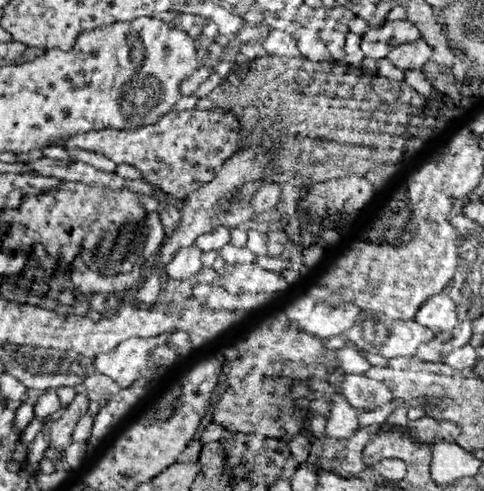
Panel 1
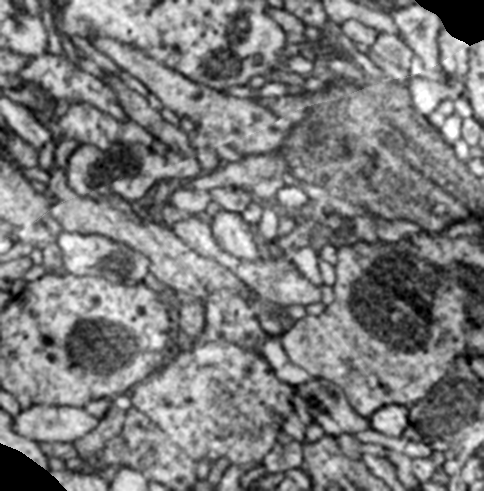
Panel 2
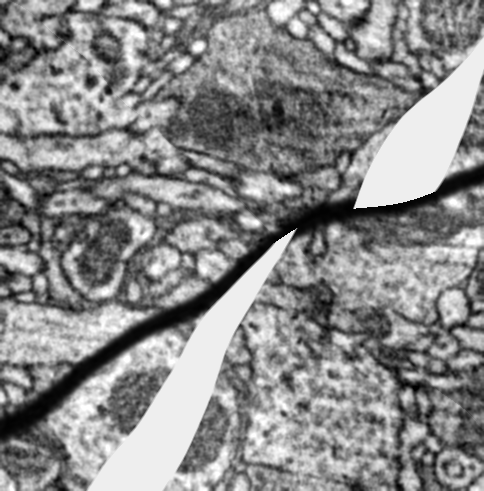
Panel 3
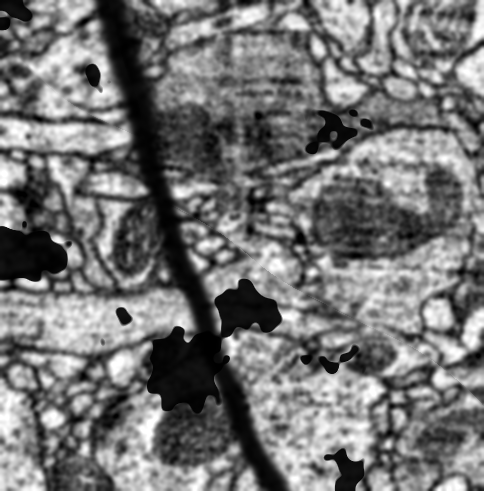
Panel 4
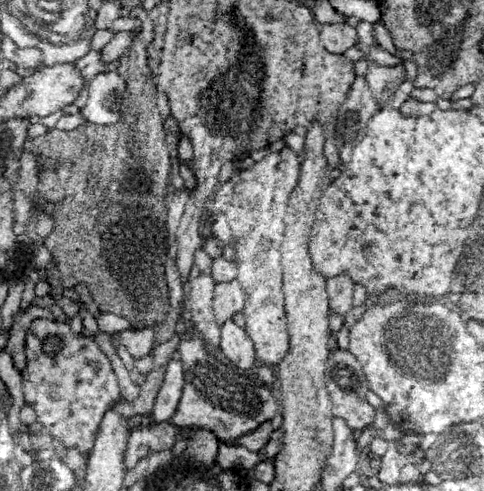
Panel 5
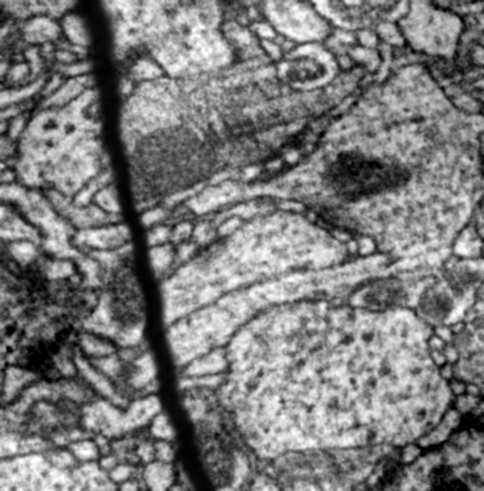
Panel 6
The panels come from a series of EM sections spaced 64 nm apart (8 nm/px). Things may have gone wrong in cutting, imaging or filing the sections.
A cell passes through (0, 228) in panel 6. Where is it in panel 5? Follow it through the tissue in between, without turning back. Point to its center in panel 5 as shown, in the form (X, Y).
(151, 438)

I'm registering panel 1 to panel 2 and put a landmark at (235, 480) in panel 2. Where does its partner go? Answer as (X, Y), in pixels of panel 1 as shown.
(342, 446)

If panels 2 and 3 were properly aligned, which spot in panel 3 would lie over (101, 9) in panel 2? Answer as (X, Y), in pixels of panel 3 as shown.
(9, 123)

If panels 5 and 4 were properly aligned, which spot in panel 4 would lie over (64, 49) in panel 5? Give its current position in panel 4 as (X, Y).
(397, 45)

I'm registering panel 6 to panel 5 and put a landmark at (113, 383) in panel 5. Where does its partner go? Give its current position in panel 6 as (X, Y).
(81, 184)

